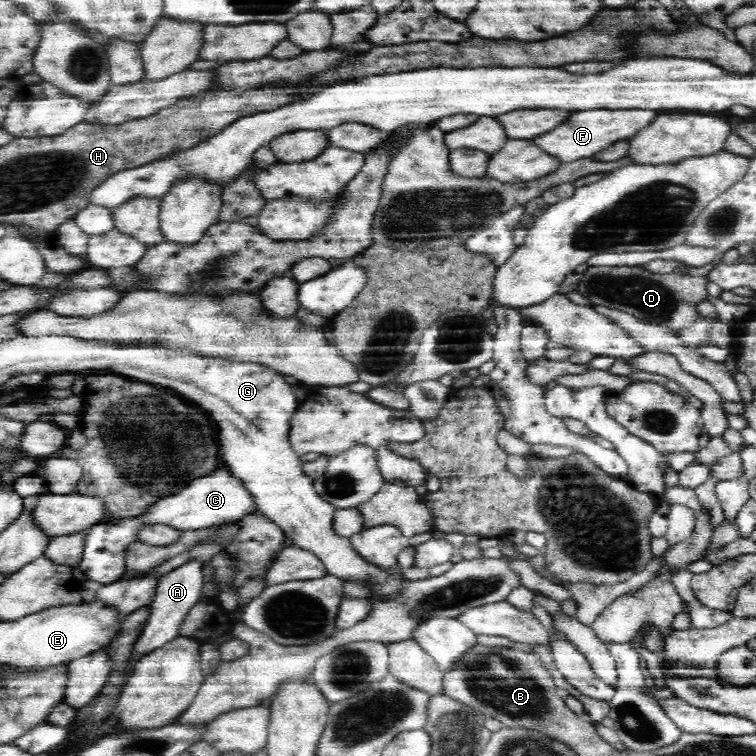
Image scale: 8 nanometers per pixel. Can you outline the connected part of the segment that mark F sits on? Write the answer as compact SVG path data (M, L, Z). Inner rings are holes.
M642 108L574 111L568 121L562 122L562 125L557 129L550 130L550 133L532 139L532 143L538 144L542 151L546 151L546 154L562 160L562 163L592 158L618 141L628 141L634 138L636 134L646 129L646 126L650 126L652 122L656 121L662 113Z

